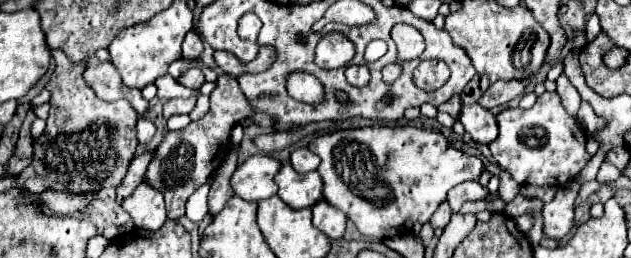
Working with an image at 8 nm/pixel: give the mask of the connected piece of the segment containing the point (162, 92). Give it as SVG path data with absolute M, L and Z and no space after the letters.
M163 74L155 80L157 86L157 96L161 100L169 100L169 98L199 98L201 92L199 90L191 90L185 88L181 84L177 84L177 80L171 74Z

